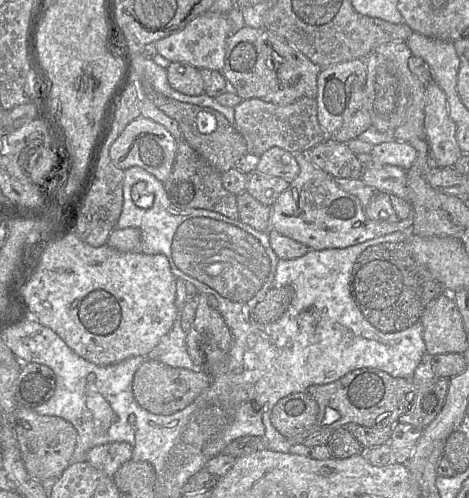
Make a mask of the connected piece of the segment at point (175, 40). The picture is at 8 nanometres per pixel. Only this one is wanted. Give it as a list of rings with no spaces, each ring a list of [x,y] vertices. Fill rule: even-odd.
[[[209,10],[190,21],[180,32],[158,40],[156,49],[169,62],[188,63],[197,69],[221,71],[229,36],[230,24],[227,15]]]

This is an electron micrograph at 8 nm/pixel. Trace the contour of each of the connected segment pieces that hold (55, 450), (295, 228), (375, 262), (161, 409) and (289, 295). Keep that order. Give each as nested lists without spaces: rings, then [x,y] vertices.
[[[18,406],[14,411],[14,431],[29,475],[40,482],[60,478],[70,465],[77,445],[78,433],[74,426],[60,417],[39,415],[34,409]]]
[[[305,152],[294,156],[299,174],[271,205],[270,229],[313,250],[346,248],[382,235],[411,231],[413,209],[410,216],[396,223],[371,220],[358,197],[343,190],[332,176],[313,165]]]
[[[400,241],[369,246],[360,254],[351,273],[350,292],[365,319],[381,332],[391,333],[418,322],[427,305],[445,289],[415,260],[406,241]]]
[[[148,359],[136,371],[132,389],[137,403],[157,415],[171,415],[190,405],[211,384],[211,375],[205,370],[192,371],[165,365]]]
[[[290,285],[280,288],[271,287],[264,299],[253,308],[253,319],[258,323],[273,323],[277,321],[291,304],[294,292],[294,288]]]

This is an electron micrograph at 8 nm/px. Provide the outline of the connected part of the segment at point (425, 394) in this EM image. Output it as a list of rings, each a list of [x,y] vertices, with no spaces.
[[[448,378],[434,380],[416,386],[414,403],[401,415],[398,422],[424,428],[430,424],[445,403],[449,388]]]

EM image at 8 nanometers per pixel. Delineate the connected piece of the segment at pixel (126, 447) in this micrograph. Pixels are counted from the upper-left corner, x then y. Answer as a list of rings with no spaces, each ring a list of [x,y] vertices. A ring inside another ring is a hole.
[[[112,442],[93,447],[86,461],[109,477],[114,477],[117,470],[132,459],[133,446],[126,442]]]

